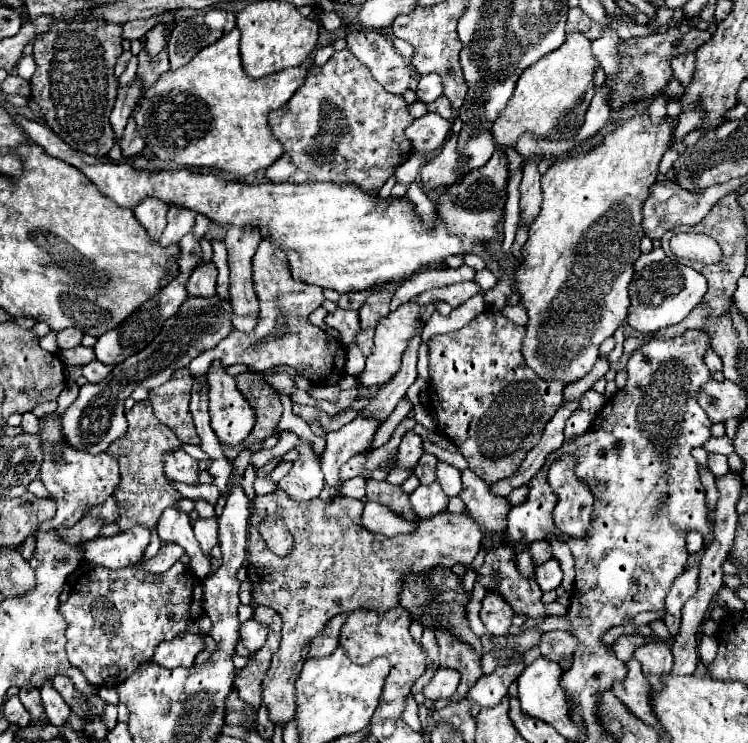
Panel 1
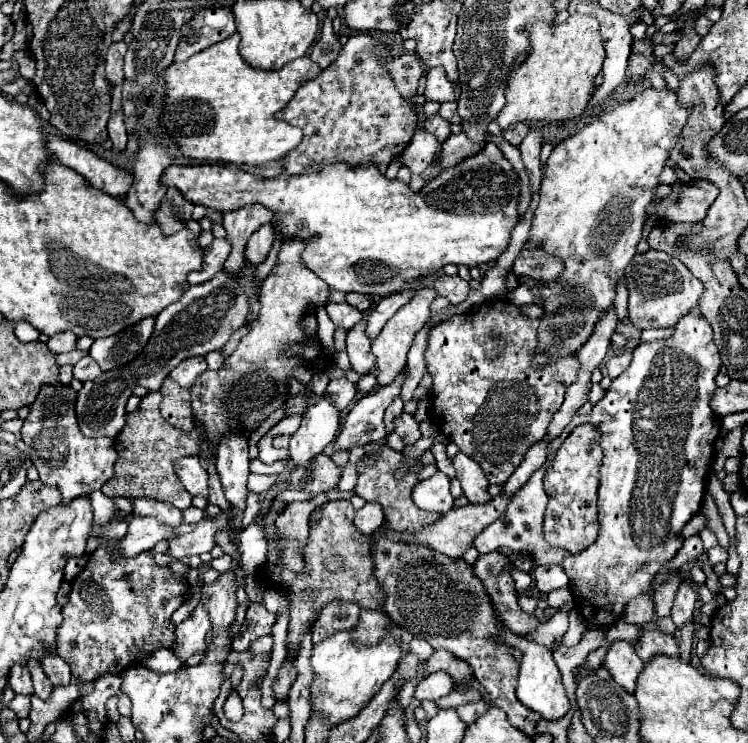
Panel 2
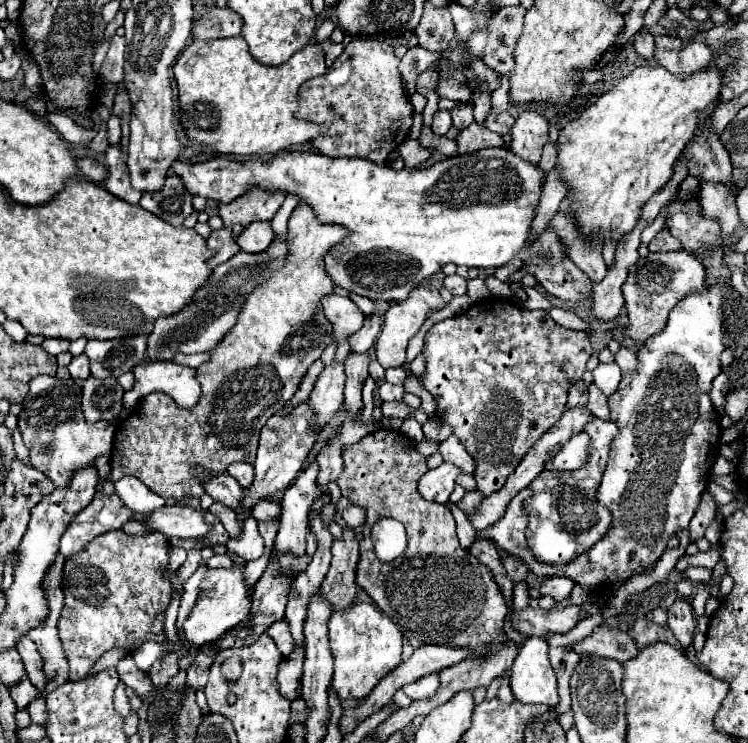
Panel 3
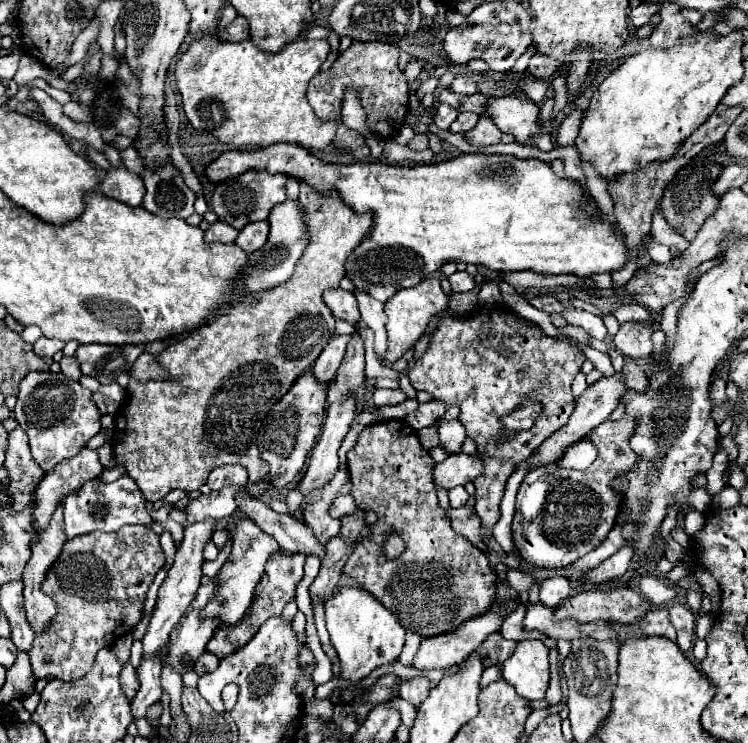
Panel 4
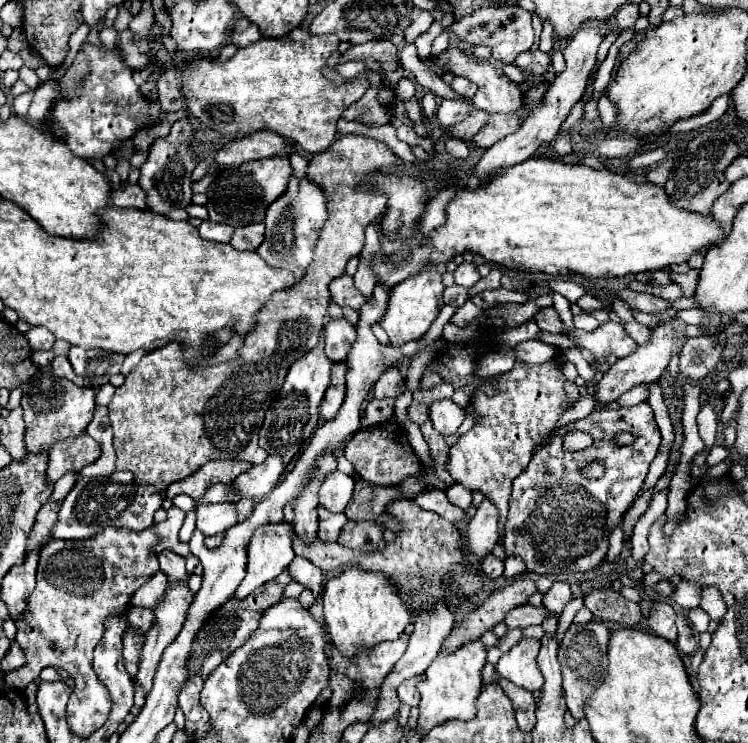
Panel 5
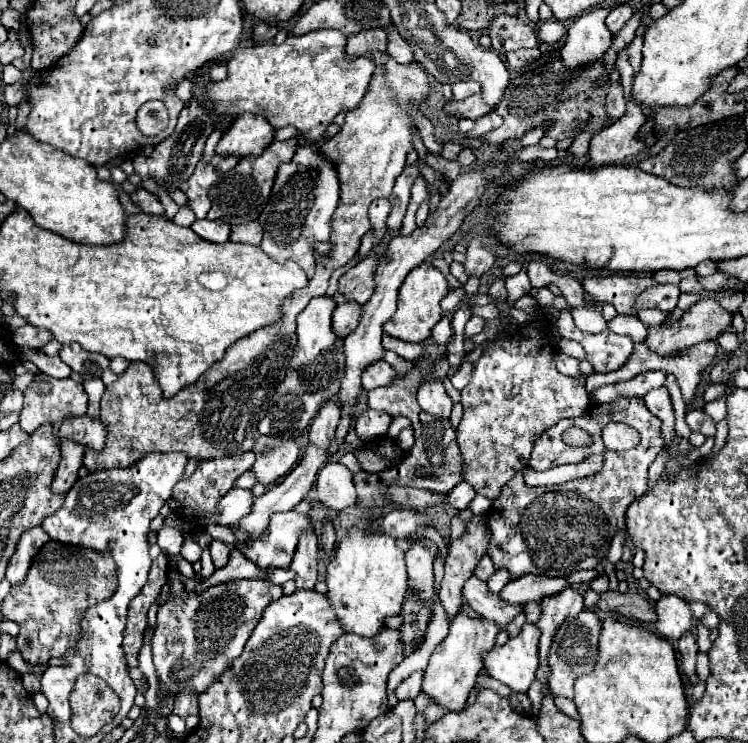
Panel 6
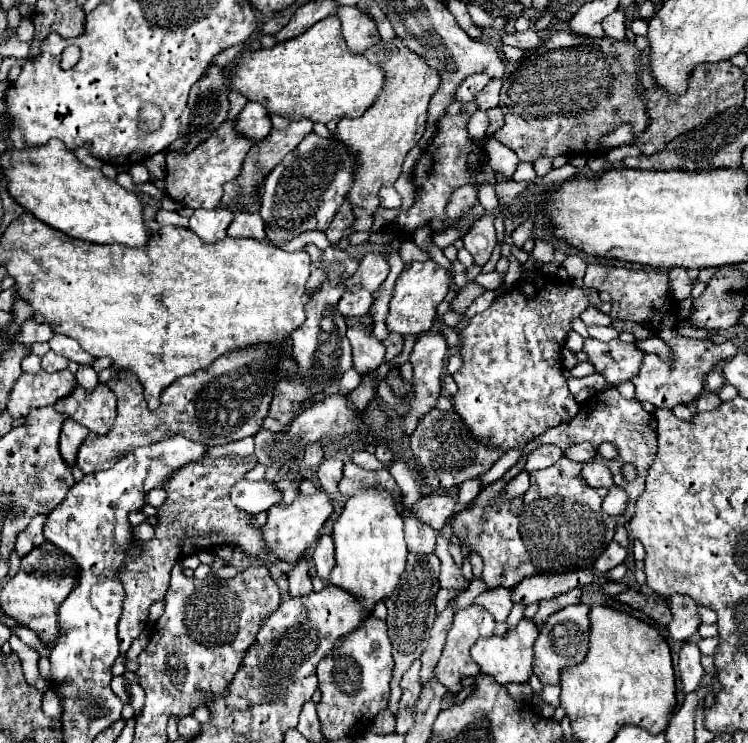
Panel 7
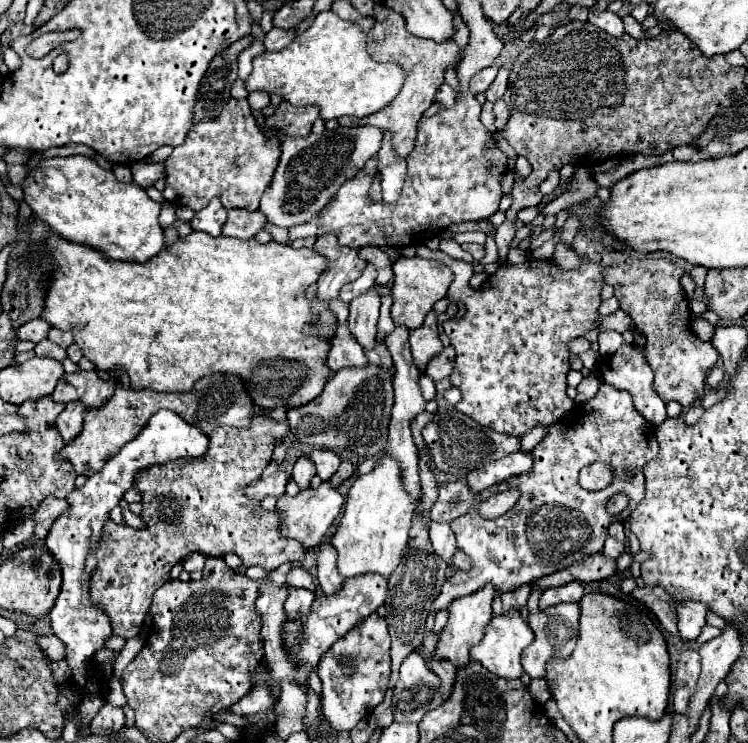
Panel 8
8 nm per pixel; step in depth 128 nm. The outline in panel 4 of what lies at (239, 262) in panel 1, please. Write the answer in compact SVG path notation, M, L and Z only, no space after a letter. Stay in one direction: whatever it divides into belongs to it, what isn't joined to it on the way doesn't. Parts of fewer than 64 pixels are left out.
M248 170L236 178L218 182L214 186L210 208L218 214L220 222L230 224L236 230L242 230L246 224L256 220L266 220L272 206L286 200L286 176L284 174L270 174L266 170Z

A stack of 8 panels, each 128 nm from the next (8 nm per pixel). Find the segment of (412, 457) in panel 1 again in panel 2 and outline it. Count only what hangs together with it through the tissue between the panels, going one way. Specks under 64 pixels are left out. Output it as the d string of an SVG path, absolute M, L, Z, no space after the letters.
M402 412L396 420L394 420L394 430L396 434L402 436L404 444L414 444L418 438L420 438L420 432L418 432L418 422L414 420L414 416Z

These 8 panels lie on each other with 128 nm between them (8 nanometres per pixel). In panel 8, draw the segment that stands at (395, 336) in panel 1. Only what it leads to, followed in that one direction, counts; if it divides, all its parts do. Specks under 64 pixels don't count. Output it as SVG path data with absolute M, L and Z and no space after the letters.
M400 256L394 262L394 284L392 284L392 320L396 326L408 326L408 328L418 328L424 322L424 316L432 310L432 306L446 296L448 286L452 284L454 274L452 270L438 262L438 260L428 260L428 258L406 258Z

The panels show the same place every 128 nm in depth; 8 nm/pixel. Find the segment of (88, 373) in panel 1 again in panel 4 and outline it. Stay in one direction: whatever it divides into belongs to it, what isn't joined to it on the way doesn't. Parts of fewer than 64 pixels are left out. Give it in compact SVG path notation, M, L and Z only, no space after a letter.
M64 356L64 358L60 360L60 368L62 368L62 374L64 374L66 378L78 380L78 378L82 376L82 372L78 370L78 362L76 362L74 356Z

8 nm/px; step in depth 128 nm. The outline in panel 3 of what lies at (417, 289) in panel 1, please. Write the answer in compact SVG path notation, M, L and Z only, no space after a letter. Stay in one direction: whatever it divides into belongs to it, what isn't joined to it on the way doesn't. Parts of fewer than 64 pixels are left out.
M368 316L364 320L364 326L348 338L350 352L354 352L354 354L368 352L368 348L374 344L378 332L380 332L380 318L378 316Z

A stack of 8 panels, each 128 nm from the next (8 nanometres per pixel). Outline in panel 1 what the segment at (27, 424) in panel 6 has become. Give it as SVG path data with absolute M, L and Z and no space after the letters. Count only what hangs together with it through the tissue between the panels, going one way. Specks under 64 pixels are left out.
M56 414L54 418L52 416L40 418L38 438L42 442L42 454L44 454L44 460L40 464L40 480L44 482L46 490L52 494L52 498L56 498L58 512L54 518L40 524L38 530L74 526L84 516L88 506L96 506L96 504L104 502L120 482L118 460L114 460L114 456L110 456L108 452L90 454L90 452L76 450L74 446L66 444L66 438L62 436L60 426L62 426L60 414Z

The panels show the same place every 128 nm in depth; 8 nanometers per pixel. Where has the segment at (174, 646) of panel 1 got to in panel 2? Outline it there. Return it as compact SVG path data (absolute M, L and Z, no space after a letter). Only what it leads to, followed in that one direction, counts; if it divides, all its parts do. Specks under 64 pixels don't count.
M198 602L198 606L192 610L190 618L184 620L182 624L178 624L174 630L176 640L178 640L178 646L174 648L176 656L182 662L186 662L188 656L192 656L196 652L204 652L208 646L206 636L208 636L210 628L212 628L212 624L210 624L206 606L204 606L204 602Z

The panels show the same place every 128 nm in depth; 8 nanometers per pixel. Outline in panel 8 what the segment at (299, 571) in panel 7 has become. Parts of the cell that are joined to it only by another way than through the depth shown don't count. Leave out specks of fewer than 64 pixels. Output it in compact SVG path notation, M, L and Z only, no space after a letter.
M290 586L290 596L284 604L286 620L296 620L298 616L306 616L310 612L310 604L314 602L314 592L310 590L298 590Z

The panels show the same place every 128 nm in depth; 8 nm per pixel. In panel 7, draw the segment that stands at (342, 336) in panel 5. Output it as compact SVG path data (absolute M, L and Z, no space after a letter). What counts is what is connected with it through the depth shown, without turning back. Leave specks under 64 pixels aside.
M358 288L356 292L348 292L338 302L338 310L340 310L340 314L346 320L352 318L352 316L364 316L364 314L368 314L370 306L372 306L372 294L366 292L366 288Z

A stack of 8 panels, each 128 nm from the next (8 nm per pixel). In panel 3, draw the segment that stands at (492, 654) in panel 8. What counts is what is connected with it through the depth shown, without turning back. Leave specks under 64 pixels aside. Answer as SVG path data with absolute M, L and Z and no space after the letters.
M526 638L510 668L510 688L514 698L524 704L558 704L556 674L550 666L544 638Z

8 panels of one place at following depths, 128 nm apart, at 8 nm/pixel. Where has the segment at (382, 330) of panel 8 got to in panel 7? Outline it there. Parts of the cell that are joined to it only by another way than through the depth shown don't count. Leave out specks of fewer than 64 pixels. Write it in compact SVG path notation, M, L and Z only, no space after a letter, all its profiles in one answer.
M390 332L390 334L388 334L388 338L386 338L386 340L382 340L382 344L384 344L384 348L386 348L386 360L390 362L392 358L396 358L396 356L402 352L404 338L402 338L402 336L398 336L398 334L394 334L394 332Z

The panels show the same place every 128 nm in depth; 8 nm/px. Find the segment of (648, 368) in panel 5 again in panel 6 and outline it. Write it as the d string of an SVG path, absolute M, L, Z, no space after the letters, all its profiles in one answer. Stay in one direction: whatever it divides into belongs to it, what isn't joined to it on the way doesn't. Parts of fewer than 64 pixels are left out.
M704 298L704 300L698 300L690 310L686 310L684 316L680 318L680 322L652 326L648 330L646 346L664 356L668 352L678 352L684 346L694 346L698 342L718 338L722 332L726 332L730 328L730 322L732 322L732 314L728 310L722 310L716 298Z

